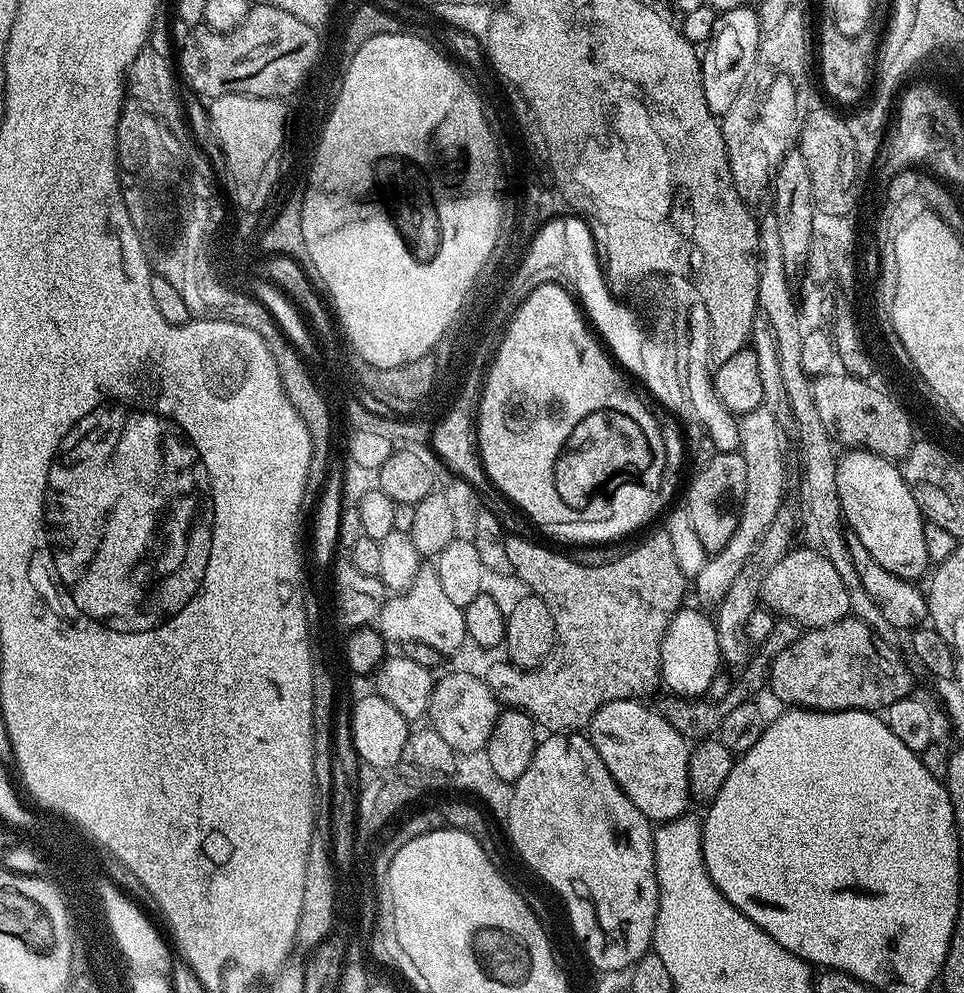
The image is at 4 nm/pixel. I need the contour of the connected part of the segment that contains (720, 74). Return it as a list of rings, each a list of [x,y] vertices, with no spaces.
[[[752,6],[723,9],[716,17],[717,30],[708,41],[700,57],[700,73],[702,74],[702,94],[706,94],[706,106],[717,118],[730,109],[734,98],[742,90],[755,65],[762,35],[760,19]]]

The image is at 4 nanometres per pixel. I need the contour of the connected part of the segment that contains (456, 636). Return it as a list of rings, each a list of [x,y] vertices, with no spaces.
[[[432,570],[421,571],[404,592],[397,592],[385,599],[378,627],[385,641],[397,640],[397,645],[403,646],[409,640],[416,640],[420,644],[434,646],[434,650],[441,654],[458,651],[468,640],[464,610],[450,602],[450,597],[442,591],[442,582],[438,582]]]

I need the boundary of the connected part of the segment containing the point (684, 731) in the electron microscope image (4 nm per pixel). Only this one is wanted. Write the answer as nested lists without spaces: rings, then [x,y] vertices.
[[[780,618],[776,621],[776,629],[769,634],[766,643],[760,652],[749,659],[746,667],[739,674],[740,681],[733,683],[729,687],[726,695],[719,697],[715,702],[708,698],[685,698],[683,696],[665,695],[665,700],[658,704],[658,711],[664,716],[666,722],[670,724],[689,742],[703,742],[709,738],[715,737],[719,733],[722,726],[722,718],[726,718],[726,714],[730,714],[730,710],[734,710],[734,706],[742,706],[749,703],[760,691],[765,691],[768,674],[772,666],[772,658],[779,654],[782,650],[790,647],[796,639],[802,634],[802,629],[797,620]]]

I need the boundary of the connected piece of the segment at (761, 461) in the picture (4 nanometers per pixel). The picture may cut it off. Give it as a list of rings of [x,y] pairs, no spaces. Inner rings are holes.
[[[761,406],[754,411],[741,415],[740,421],[740,453],[746,462],[746,498],[740,507],[740,520],[735,528],[734,534],[721,551],[713,553],[709,560],[694,578],[696,592],[704,602],[721,602],[734,579],[743,573],[743,566],[747,562],[750,554],[754,554],[757,545],[766,529],[775,520],[777,512],[784,506],[784,492],[786,490],[786,430],[776,420],[776,416],[767,408]]]

